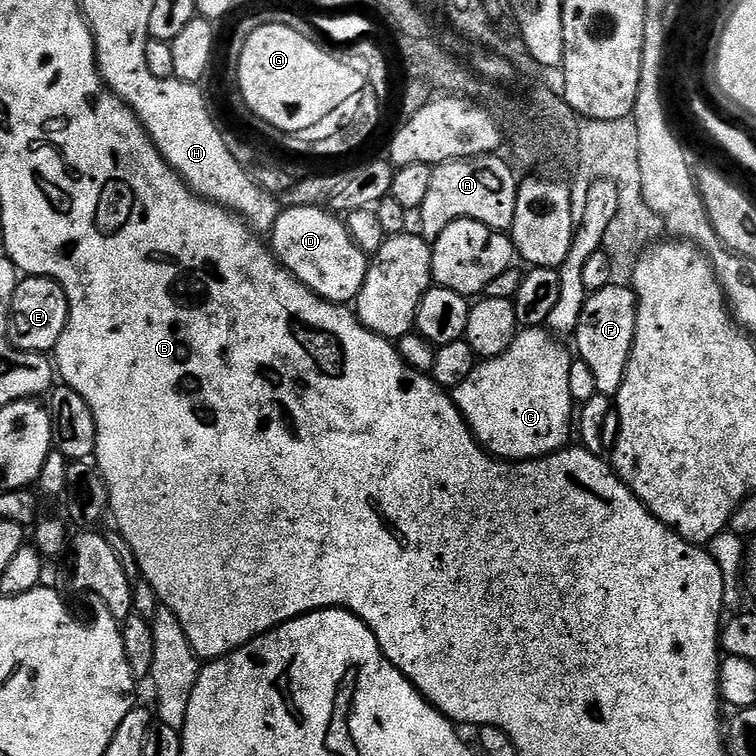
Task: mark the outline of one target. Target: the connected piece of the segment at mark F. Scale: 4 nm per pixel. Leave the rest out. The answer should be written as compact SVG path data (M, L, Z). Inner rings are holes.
M613 282L591 293L584 303L582 318L574 333L575 355L594 373L599 395L615 397L628 369L628 359L636 341L636 293Z

